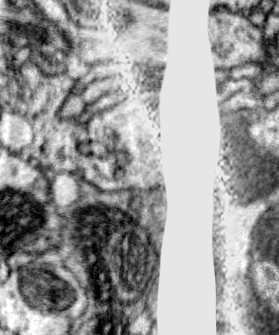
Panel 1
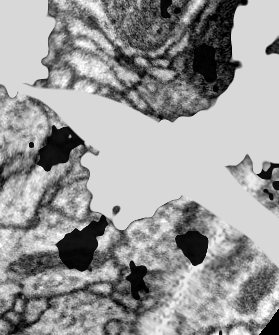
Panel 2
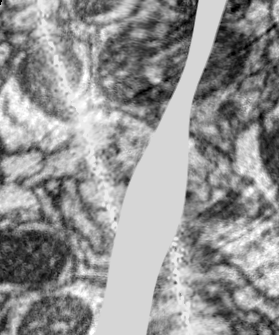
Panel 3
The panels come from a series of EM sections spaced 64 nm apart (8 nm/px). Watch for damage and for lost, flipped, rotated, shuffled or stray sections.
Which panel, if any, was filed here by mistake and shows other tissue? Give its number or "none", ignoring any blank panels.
2

